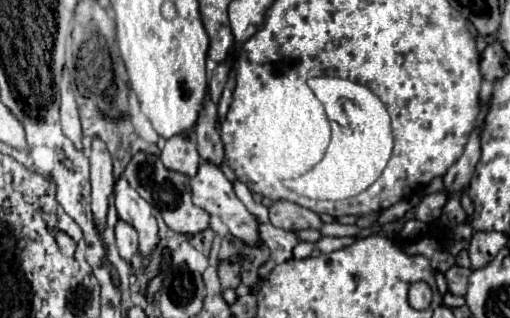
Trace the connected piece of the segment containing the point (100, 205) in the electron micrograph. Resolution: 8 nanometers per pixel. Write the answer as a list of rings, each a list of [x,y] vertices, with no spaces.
[[[98,136],[92,138],[90,166],[92,166],[92,212],[96,218],[96,224],[100,226],[100,230],[104,230],[114,176],[112,176],[112,156],[106,144]]]

